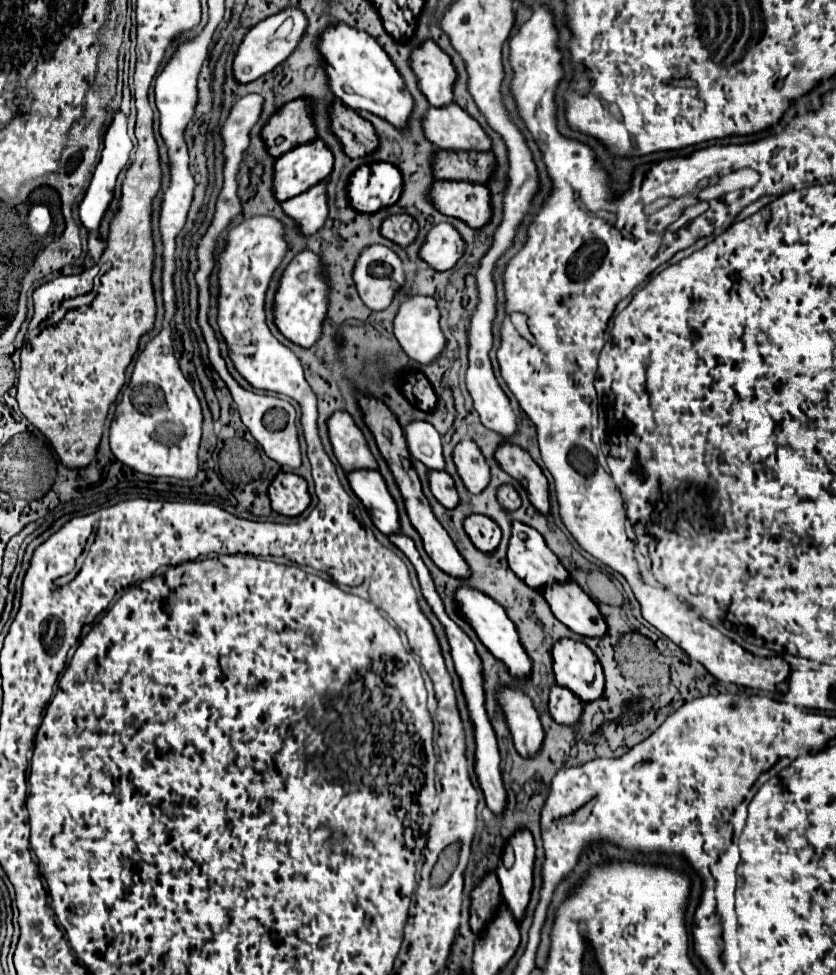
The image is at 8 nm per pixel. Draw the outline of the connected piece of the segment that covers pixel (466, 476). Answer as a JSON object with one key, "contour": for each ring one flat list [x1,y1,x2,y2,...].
{"contour":[[465,438,453,448,453,462,455,462,457,474,461,476,463,486,471,494,479,494,485,490,485,486,489,484,489,478,491,478,489,466,473,440]]}

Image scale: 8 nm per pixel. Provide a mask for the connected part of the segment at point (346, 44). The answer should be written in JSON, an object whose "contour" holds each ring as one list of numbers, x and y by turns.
{"contour":[[343,22,327,26,319,36,319,54,325,58,327,86,335,98,339,98,351,110,367,110,389,120,395,128,405,128,413,108,413,98,405,90,403,80,389,60,387,52,363,30,351,28]]}

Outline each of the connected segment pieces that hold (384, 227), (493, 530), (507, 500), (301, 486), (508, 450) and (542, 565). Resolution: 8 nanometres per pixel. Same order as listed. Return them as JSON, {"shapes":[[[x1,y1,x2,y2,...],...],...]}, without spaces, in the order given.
{"shapes":[[[395,214,395,216,385,218,379,230,387,240,405,248,417,236,417,222,409,214]],[[481,514,467,516,463,520,463,528,471,538,471,542,475,544,475,548,479,548,481,552,493,552,501,540,499,526,491,518]],[[511,484,499,486,499,490,497,490,497,500,499,500,499,504,501,504,503,508,507,508,507,512,517,510,519,504,521,504,521,498,519,498,517,490,515,490]],[[279,472,269,486,271,508,283,516,299,516,311,502,305,478,293,472]],[[503,442,495,450,495,460,501,464,501,468,511,474,515,480,521,482,525,488,531,504,539,510,549,514,549,498,547,498,547,478,543,476,537,462,529,456,527,450]],[[521,522,511,524,507,560,509,568,531,588,543,588,569,578,569,572,547,548,543,536]]]}

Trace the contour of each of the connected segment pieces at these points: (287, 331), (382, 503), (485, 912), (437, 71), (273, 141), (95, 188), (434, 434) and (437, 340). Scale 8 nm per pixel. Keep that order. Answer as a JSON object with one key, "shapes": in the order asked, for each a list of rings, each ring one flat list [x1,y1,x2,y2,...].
{"shapes":[[[301,250,279,278,279,288,273,302,273,322,277,330,301,348,313,346,321,336,321,324,327,312,327,294,329,288,325,276,321,274,319,258,309,250]],[[355,470,347,474,347,480,351,484,351,490,355,496,363,502,367,512,371,514,371,520,379,532,385,536,399,532,399,514,395,500,387,492,387,486,377,470]],[[487,872,483,880,471,890,471,908,469,908,469,926,475,934,481,934,487,920,501,902,501,886,495,872]],[[425,40,411,52,409,66,419,80,419,90,431,106,453,102,453,82,457,72,451,58,433,40]],[[307,100,285,104,263,126,263,142,267,144,267,152,271,152,273,158,279,158,303,142,311,142,315,138,311,128,313,124]],[[117,110,115,116,113,116,111,126,109,126,107,132,105,132,101,160,99,160,95,172,93,172,93,178,91,178,91,182,89,182,89,188,85,190,83,200,79,202,79,218,81,218,81,222,83,222,83,226,85,226,87,230,97,230,97,228,99,228,101,218,103,218,103,214,105,214,111,198,113,198,113,188,115,188,117,176,119,176,121,168,125,168,127,162,129,162,131,148,133,148,133,144,131,144,131,138,129,138,129,134,127,134,127,116,125,116,121,110]],[[413,420,411,424,403,426,407,448,411,458,423,462,431,470,443,470,443,448,439,432,425,420]],[[411,296,405,300,393,320,393,332,405,354,421,364,431,364,445,348,445,336,439,326,439,308,435,298,429,296]]]}

